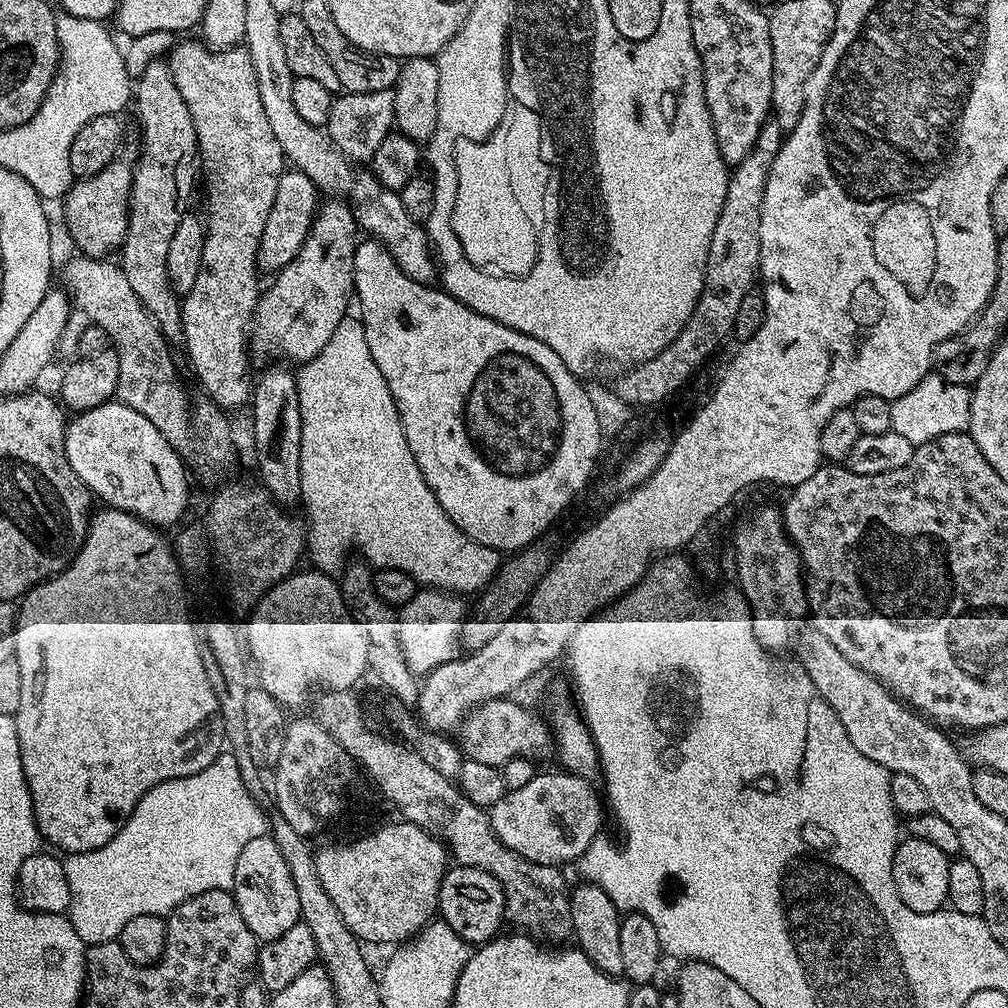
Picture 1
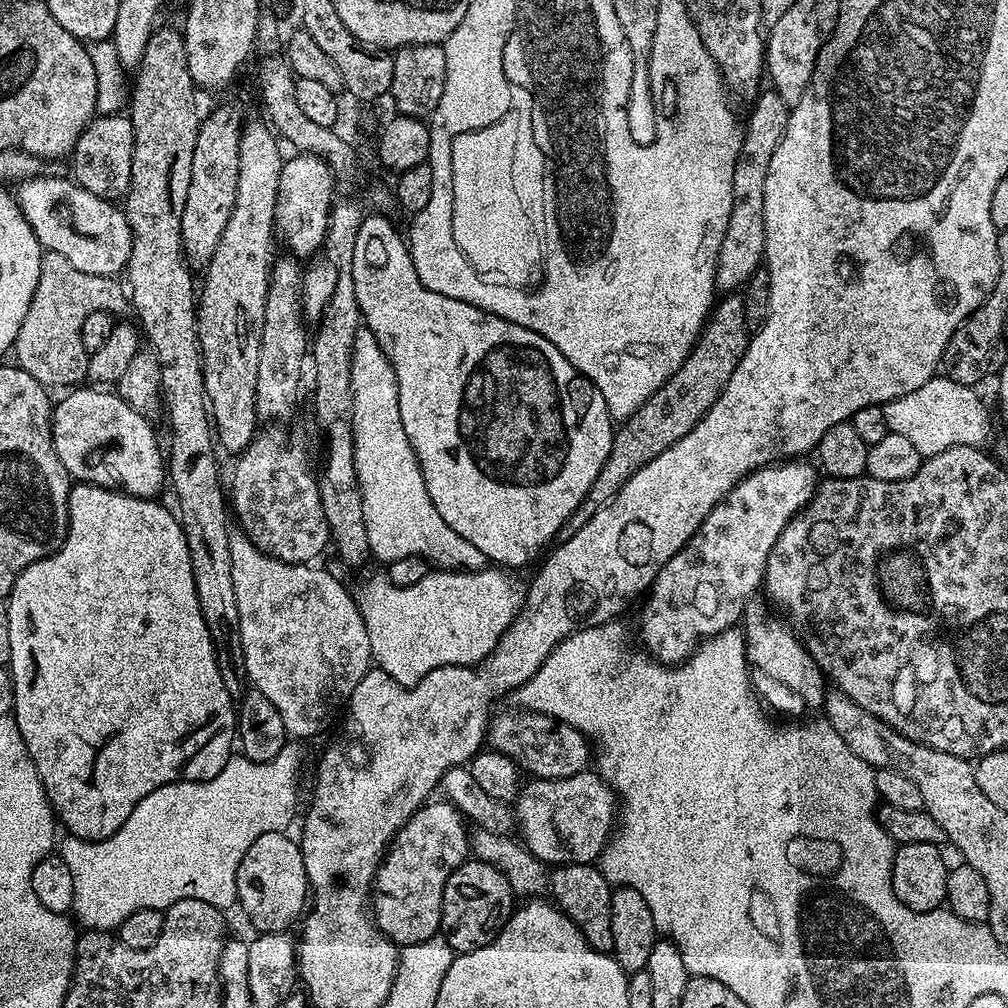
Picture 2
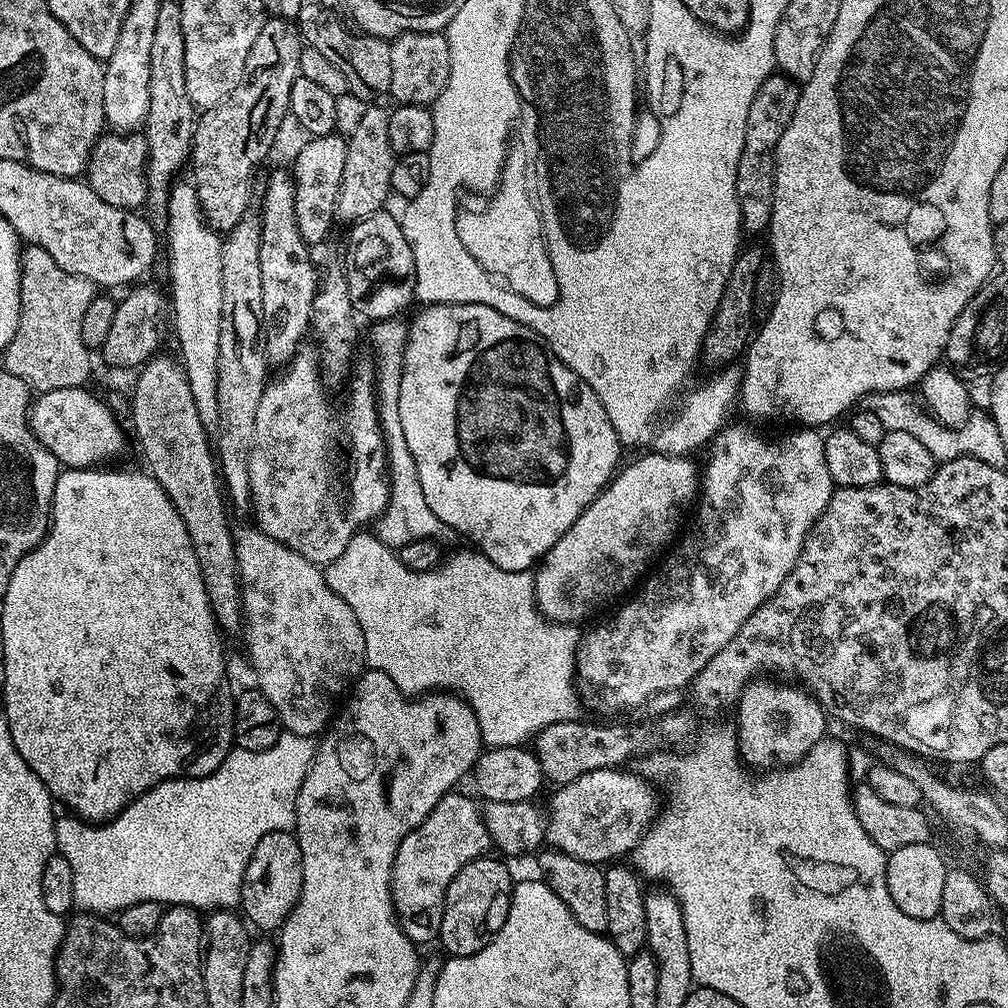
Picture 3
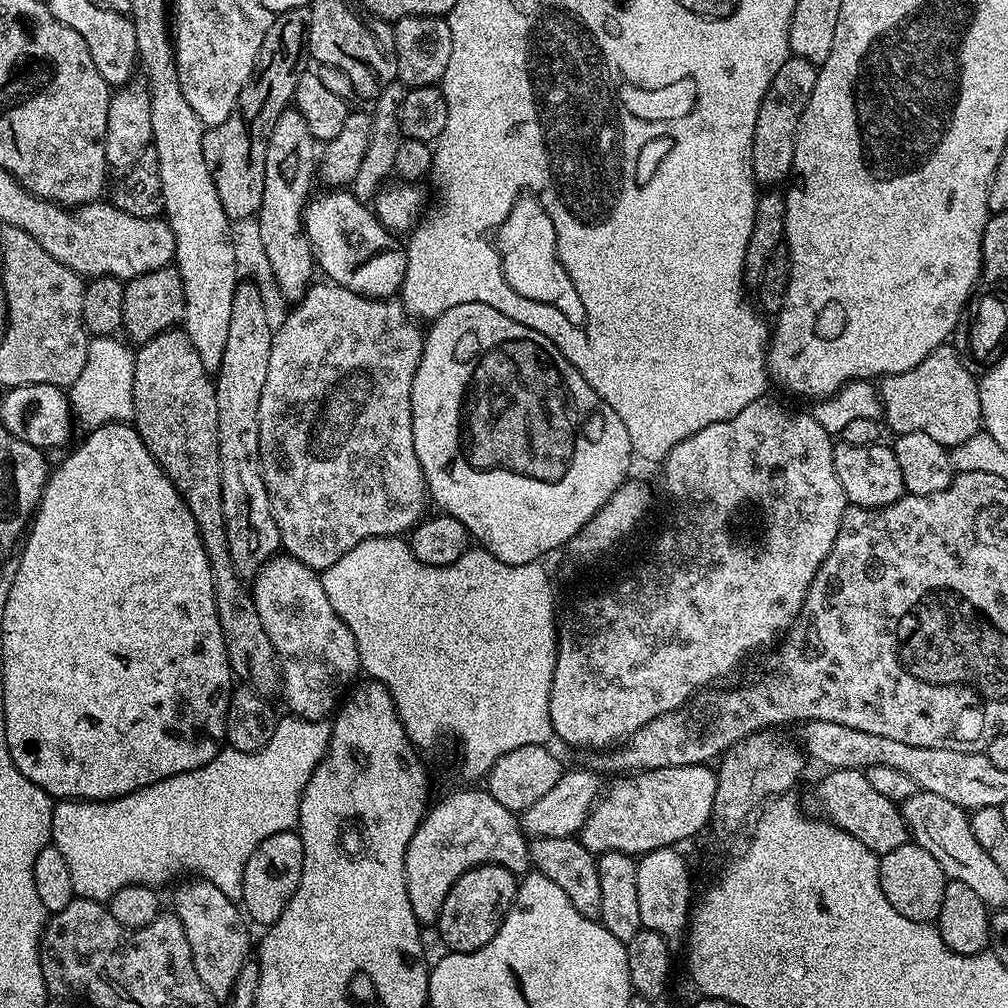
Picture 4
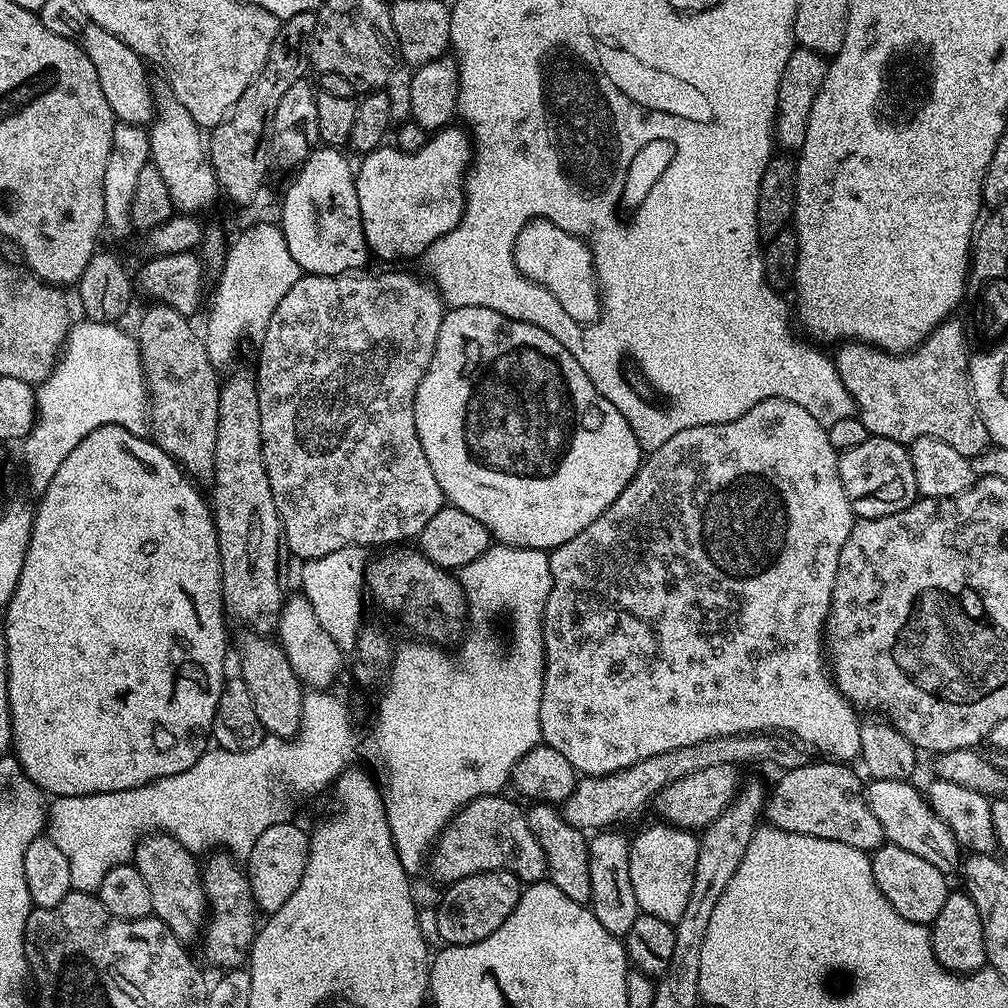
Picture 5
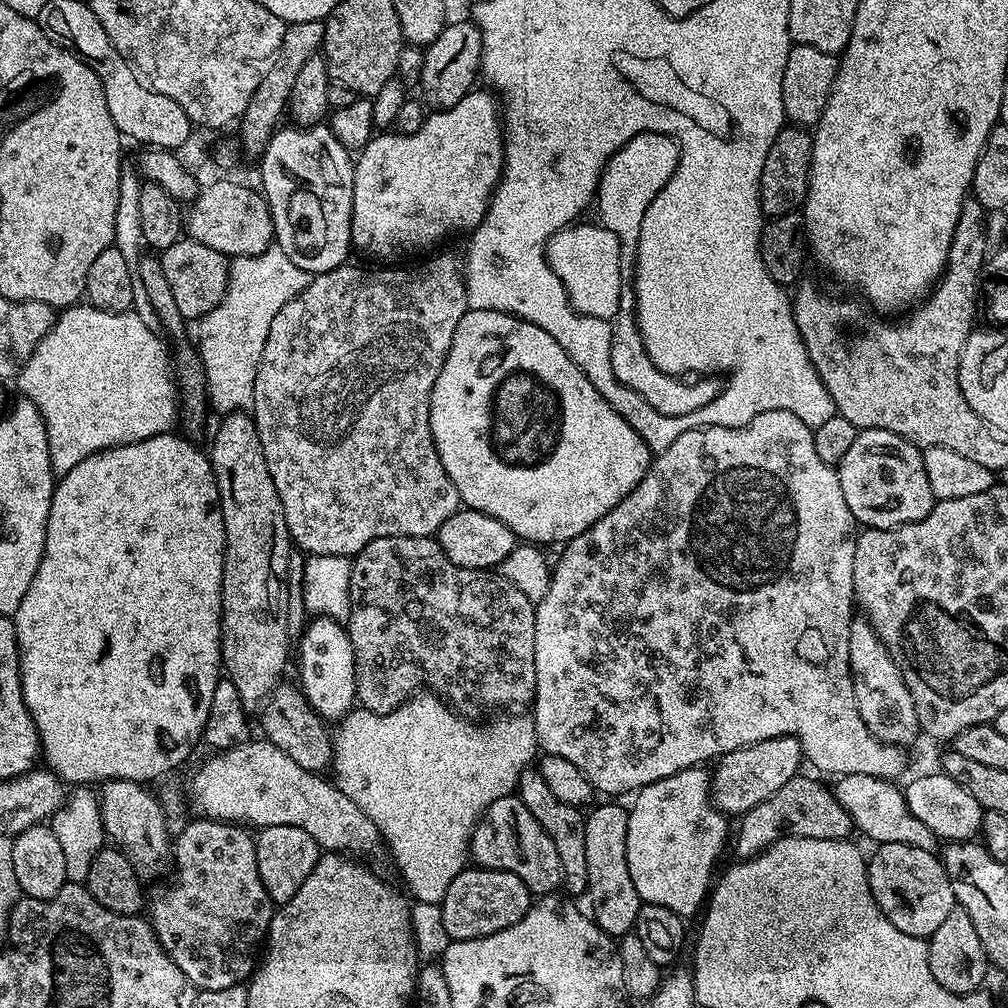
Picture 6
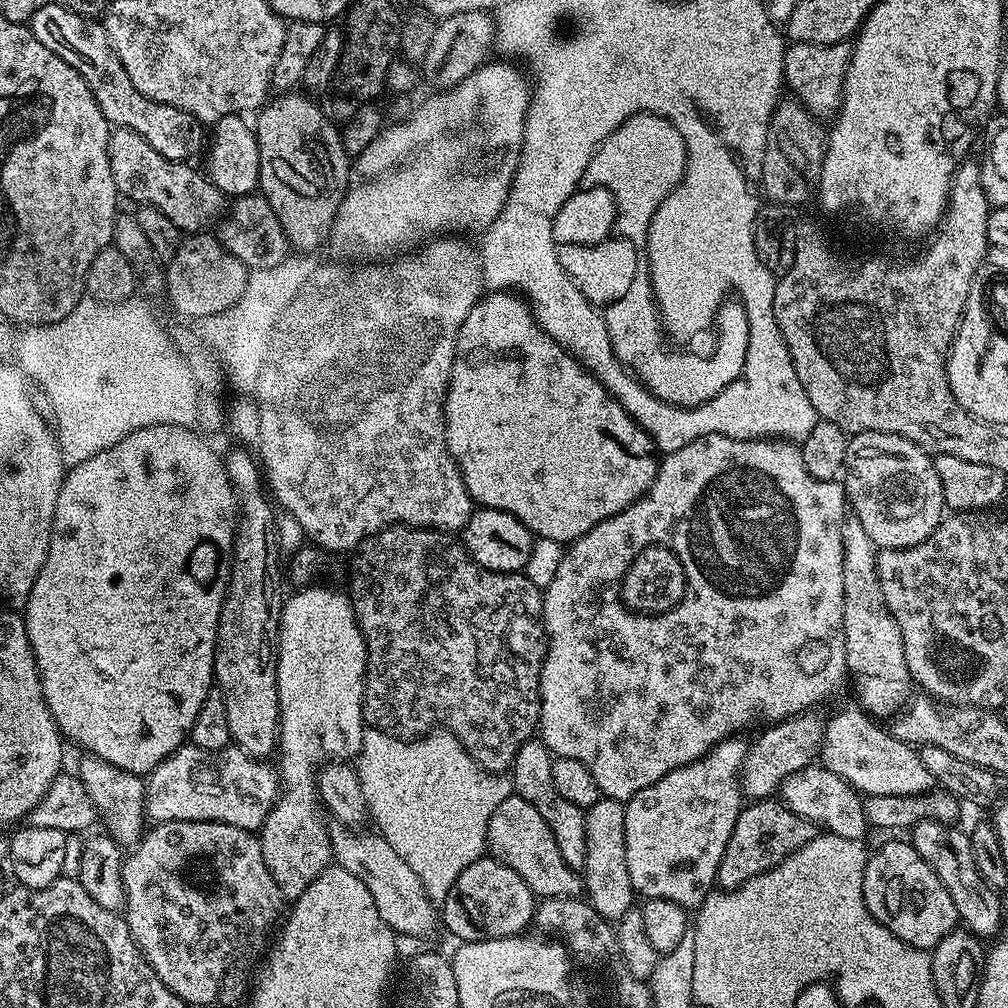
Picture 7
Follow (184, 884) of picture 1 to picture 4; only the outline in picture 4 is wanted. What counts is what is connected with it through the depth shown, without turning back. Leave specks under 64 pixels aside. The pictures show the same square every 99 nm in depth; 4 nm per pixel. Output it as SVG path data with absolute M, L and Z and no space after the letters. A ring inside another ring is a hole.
M292 714L286 716L285 720L284 717L277 719L274 738L270 738L270 742L266 742L266 746L262 746L262 750L257 752L239 752L225 747L217 752L209 764L177 776L171 776L162 782L154 782L142 790L120 796L116 800L60 800L52 809L51 843L58 850L58 854L62 854L62 858L66 858L66 866L70 866L73 893L82 900L107 902L114 894L118 894L118 890L122 890L126 886L131 884L161 886L160 884L166 883L167 880L175 881L177 879L175 876L179 872L184 872L189 868L192 871L189 873L193 877L208 880L214 886L218 886L218 890L222 890L222 894L226 894L226 898L237 902L243 901L242 878L250 854L254 854L254 850L258 850L258 846L266 838L270 838L270 834L290 832L297 827L300 819L300 799L306 790L306 782L310 782L310 774L320 765L321 758L328 753L328 739L332 737L332 725L327 719L308 721L297 719Z

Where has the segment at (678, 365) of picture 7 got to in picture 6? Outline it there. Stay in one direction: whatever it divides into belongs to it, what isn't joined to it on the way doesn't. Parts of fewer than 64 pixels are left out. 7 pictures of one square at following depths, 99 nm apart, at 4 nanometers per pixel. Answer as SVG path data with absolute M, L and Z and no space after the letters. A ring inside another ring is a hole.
M619 310L612 325L610 342L610 368L620 385L638 393L641 400L647 402L658 414L666 417L686 417L704 409L720 393L722 382L716 376L701 377L698 382L690 383L675 376L667 375L658 370L646 354L645 344L642 342L638 318L633 311Z

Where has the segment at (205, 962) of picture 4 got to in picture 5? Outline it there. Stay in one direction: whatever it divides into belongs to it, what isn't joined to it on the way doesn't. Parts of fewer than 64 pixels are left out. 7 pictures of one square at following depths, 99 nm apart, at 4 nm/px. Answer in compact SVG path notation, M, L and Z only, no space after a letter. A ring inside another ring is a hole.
M148 834L136 845L134 863L138 874L150 889L152 915L156 916L185 946L201 935L209 915L208 899L204 893L204 877L197 857L189 848L183 848L174 837Z

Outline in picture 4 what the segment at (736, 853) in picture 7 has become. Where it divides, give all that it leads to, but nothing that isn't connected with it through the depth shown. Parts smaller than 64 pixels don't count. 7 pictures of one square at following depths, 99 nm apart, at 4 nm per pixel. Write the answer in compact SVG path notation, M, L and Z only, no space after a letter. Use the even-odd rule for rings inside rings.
M834 768L823 773L825 776L816 784L816 800L825 817L837 824L846 834L858 838L866 850L877 856L890 854L898 846L909 843L908 827L904 813L897 801L885 798L870 786L867 771L858 768Z

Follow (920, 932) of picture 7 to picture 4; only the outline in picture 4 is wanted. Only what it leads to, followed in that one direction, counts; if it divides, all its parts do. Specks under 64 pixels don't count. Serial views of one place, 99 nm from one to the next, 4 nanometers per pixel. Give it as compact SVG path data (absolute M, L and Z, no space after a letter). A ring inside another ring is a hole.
M909 842L898 846L898 850L890 850L890 854L881 856L880 881L886 902L890 902L890 906L902 914L902 918L919 924L939 921L946 877L942 866L938 866L938 862L934 862L934 858L928 851L922 850L922 846Z

